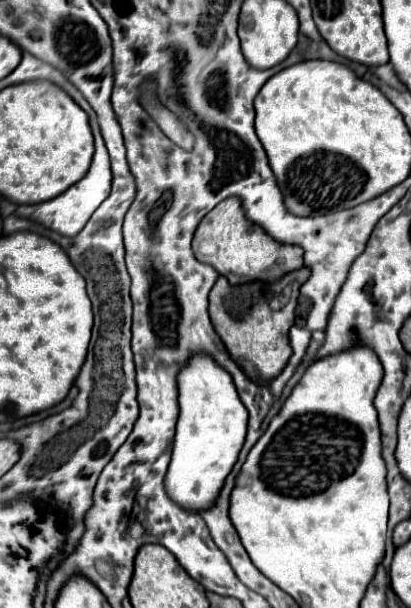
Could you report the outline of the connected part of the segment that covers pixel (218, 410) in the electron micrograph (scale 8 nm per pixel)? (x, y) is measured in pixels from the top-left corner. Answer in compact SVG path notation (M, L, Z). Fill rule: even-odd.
M198 354L198 358L192 358L184 366L184 370L180 370L178 390L180 390L178 392L180 418L176 424L172 460L170 460L168 472L164 476L164 488L166 488L166 494L176 504L180 504L180 508L184 508L188 512L200 512L200 510L206 510L208 506L212 506L212 502L216 502L216 494L220 494L220 486L224 486L224 478L230 474L232 466L238 460L238 452L240 452L240 448L244 444L244 436L246 436L248 412L238 398L232 376L226 370L222 370L206 354Z

